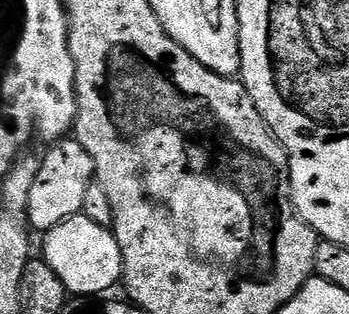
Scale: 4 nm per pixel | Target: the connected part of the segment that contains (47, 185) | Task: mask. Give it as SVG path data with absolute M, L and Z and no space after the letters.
M65 136L59 142L47 147L48 155L40 158L40 171L34 176L34 188L30 188L30 204L28 205L28 224L33 231L47 232L62 224L67 218L75 218L82 208L82 199L86 197L86 188L95 179L94 160L90 160L90 152L82 148L75 137Z

